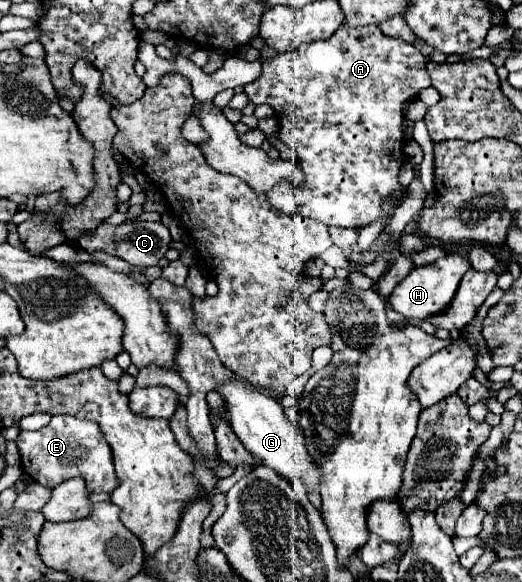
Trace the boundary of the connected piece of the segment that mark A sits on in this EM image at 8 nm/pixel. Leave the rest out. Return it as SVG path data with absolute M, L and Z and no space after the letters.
M345 23L325 41L313 41L263 61L261 77L245 85L245 93L255 105L267 103L275 109L279 139L296 152L305 175L303 187L295 187L289 181L279 181L271 187L267 191L269 207L289 217L301 213L303 217L337 227L369 225L379 217L385 217L385 203L391 203L395 211L403 203L405 193L405 187L399 183L401 163L407 159L403 153L403 111L405 103L413 101L419 89L431 85L425 63L425 55L415 45L383 35L377 25L351 27Z

